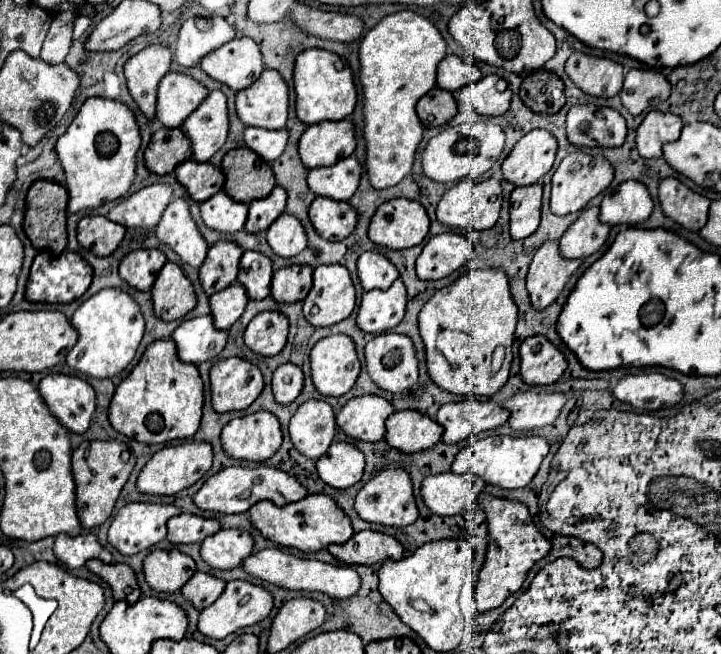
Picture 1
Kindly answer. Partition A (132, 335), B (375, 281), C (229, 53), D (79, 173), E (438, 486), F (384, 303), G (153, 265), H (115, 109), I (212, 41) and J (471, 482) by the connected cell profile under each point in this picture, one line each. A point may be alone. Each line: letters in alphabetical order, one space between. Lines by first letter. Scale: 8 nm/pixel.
A
B
C
D H
E J
F
G
I

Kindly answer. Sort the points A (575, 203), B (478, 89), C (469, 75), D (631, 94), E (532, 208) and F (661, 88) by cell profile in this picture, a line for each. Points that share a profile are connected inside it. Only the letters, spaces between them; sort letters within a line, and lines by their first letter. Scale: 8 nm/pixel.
A
B
C
D F
E

